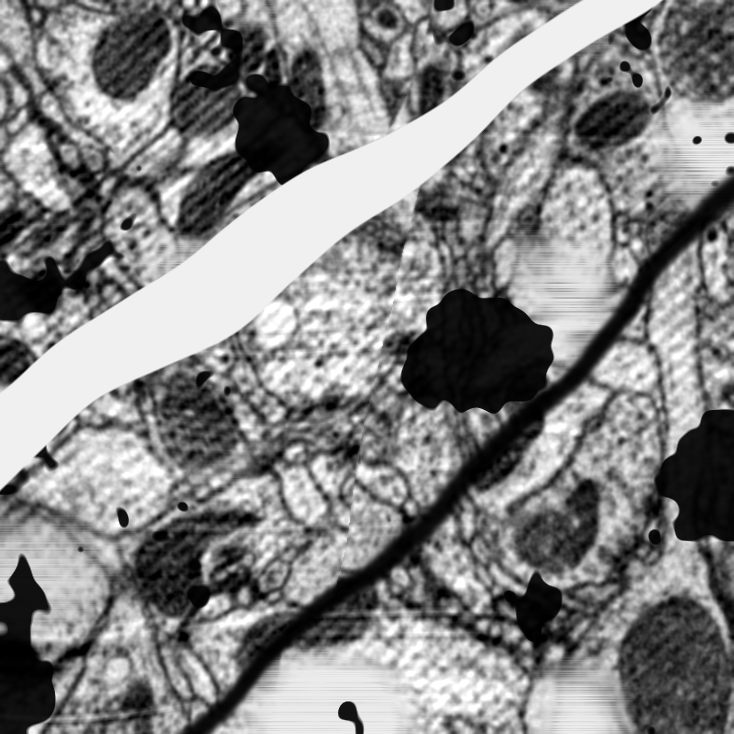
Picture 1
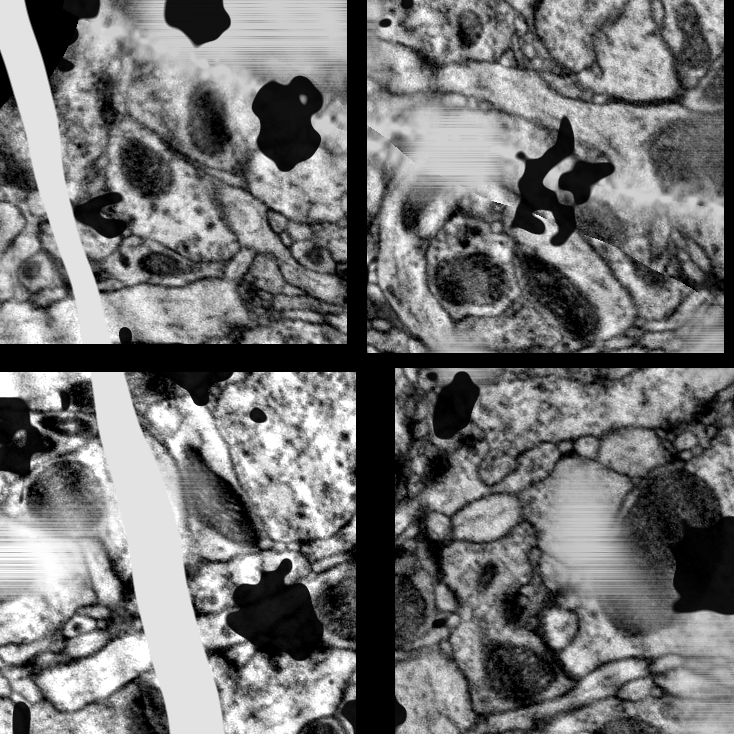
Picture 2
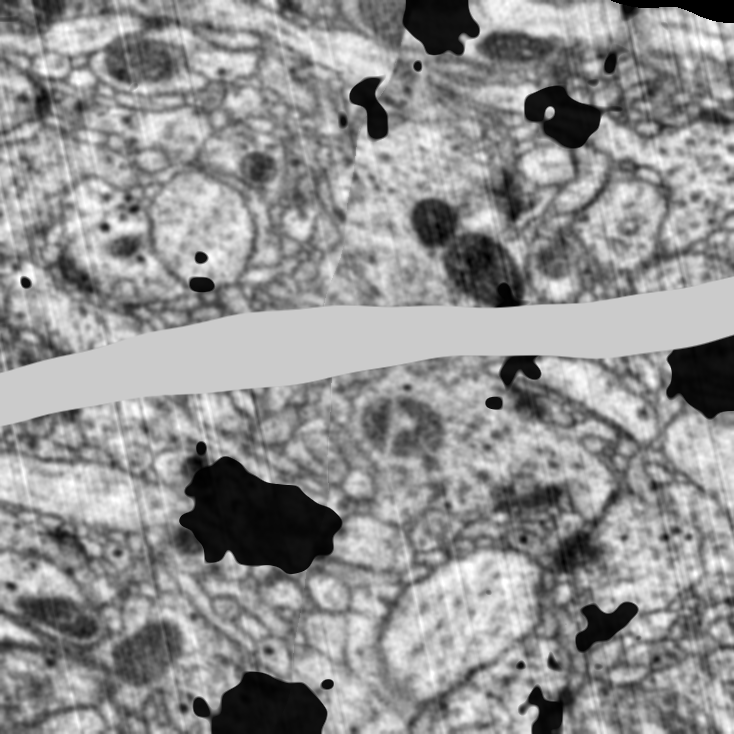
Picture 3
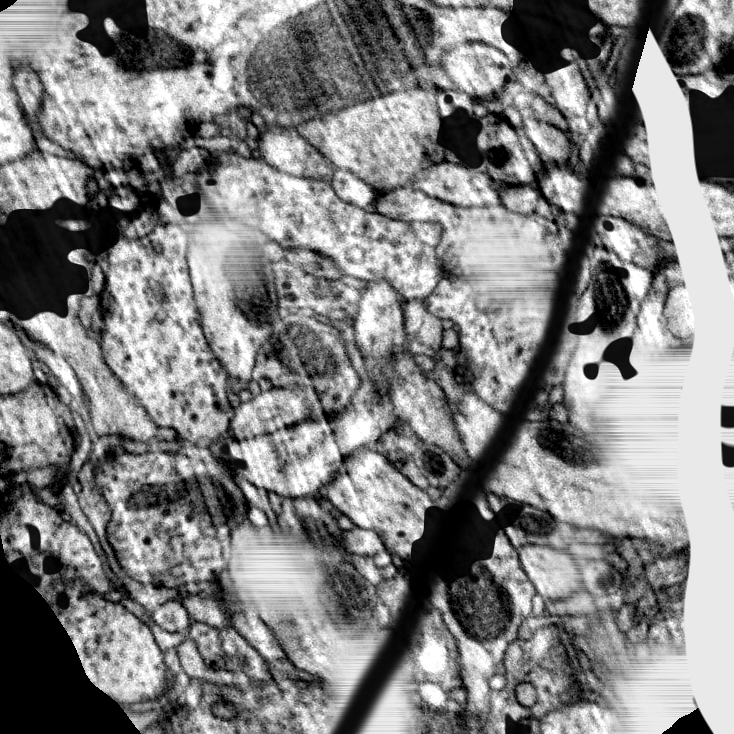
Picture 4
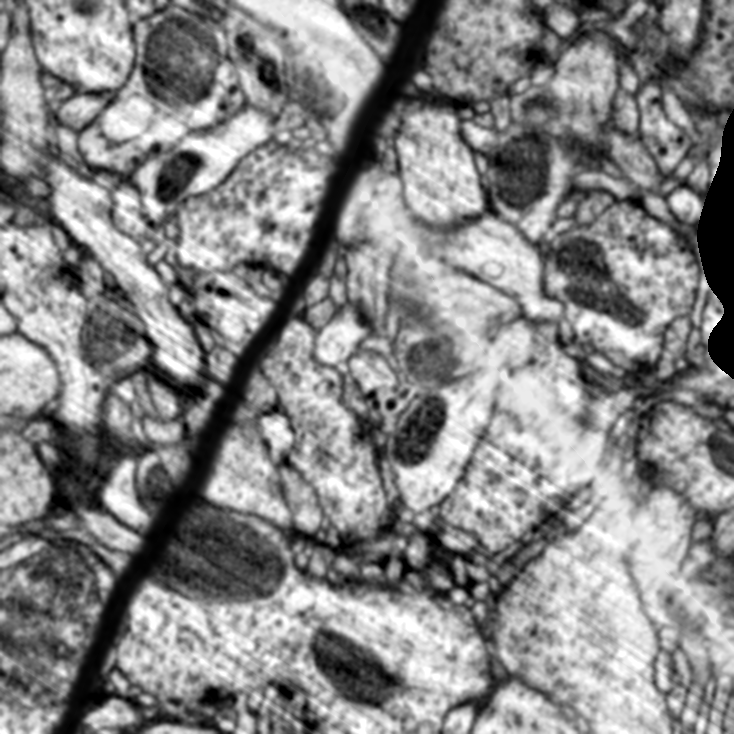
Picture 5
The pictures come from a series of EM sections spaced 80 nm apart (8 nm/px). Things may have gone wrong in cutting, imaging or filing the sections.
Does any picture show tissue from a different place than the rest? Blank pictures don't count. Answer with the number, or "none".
3

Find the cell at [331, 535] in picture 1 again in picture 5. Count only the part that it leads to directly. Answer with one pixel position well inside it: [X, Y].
[223, 462]

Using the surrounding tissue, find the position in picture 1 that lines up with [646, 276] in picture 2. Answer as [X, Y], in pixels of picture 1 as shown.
[544, 535]

